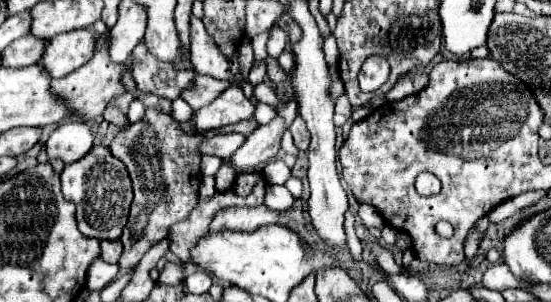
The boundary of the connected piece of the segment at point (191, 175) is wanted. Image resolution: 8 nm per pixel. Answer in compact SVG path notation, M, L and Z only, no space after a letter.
M147 108L143 120L133 122L121 130L109 150L115 158L125 162L133 180L133 206L129 222L121 234L123 252L118 261L121 269L133 269L153 244L167 238L167 228L181 222L197 206L201 170L199 170L199 142L201 136L187 134L179 122L159 108Z

